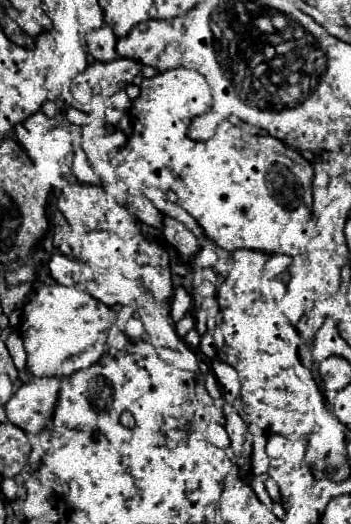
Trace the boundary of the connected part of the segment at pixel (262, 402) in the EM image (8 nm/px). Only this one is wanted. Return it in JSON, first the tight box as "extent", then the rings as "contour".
{"extent":[217,249,319,437],"contour":[[[237,249],[231,253],[231,271],[229,277],[223,281],[217,293],[217,303],[221,309],[221,331],[225,335],[223,347],[223,361],[229,363],[241,381],[241,403],[249,417],[253,419],[253,427],[265,431],[267,435],[283,435],[283,437],[309,437],[311,433],[319,431],[319,425],[313,419],[313,409],[309,407],[309,391],[307,385],[295,373],[295,359],[297,351],[281,337],[281,315],[277,311],[277,303],[271,297],[261,293],[261,275],[265,267],[265,253],[251,251],[251,249]]]}

